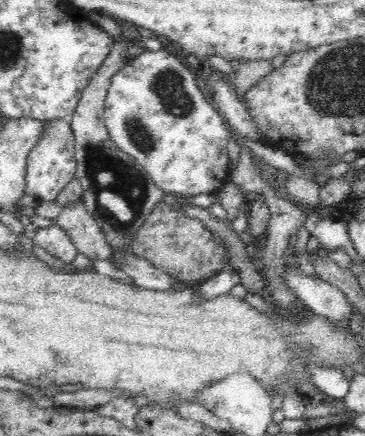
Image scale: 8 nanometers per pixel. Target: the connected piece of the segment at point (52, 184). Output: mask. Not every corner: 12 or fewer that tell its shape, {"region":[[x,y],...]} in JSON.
{"region":[[69,119],[45,124],[27,162],[24,194],[54,201],[72,178]]}

